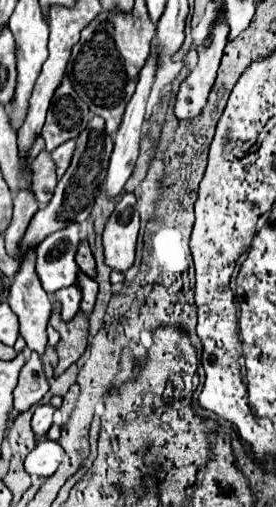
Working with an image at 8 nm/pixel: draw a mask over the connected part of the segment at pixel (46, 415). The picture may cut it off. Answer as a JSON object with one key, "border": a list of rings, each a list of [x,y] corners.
{"border":[[[50,403],[38,405],[38,409],[34,411],[32,429],[34,429],[34,433],[36,433],[36,439],[44,439],[46,431],[48,431],[50,425],[52,425],[52,413],[54,413],[54,411],[56,411],[56,409],[54,409]]]}

